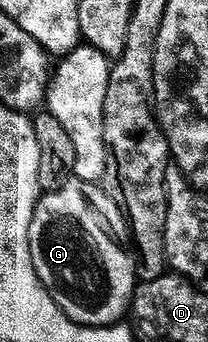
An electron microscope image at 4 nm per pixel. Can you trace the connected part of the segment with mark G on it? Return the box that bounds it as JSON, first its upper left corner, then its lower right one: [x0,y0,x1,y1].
[30,184,138,326]

